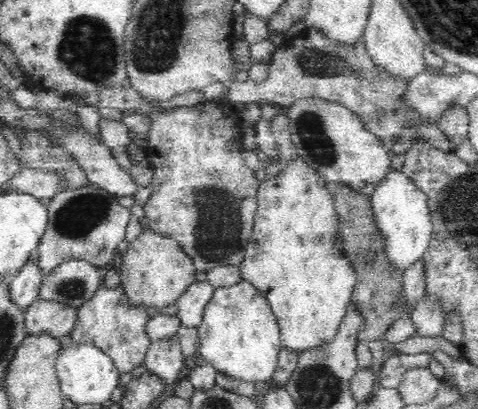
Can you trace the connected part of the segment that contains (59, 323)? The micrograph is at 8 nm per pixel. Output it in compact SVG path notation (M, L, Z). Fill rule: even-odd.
M34 300L24 311L24 330L28 338L47 336L57 340L69 336L76 318L75 308L43 300Z

